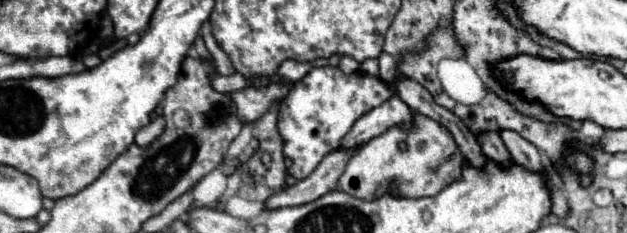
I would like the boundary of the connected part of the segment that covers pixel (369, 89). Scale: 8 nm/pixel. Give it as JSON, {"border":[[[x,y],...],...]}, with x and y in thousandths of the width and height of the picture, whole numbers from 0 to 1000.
{"border":[[[530,283],[494,300],[466,369],[463,412],[456,412],[443,464],[443,558],[456,601],[453,670],[466,687],[459,747],[472,773],[491,764],[491,747],[504,730],[510,687],[545,618],[545,592],[571,506],[577,506],[584,481],[606,455],[628,403],[632,395],[616,352],[584,309],[549,318],[542,292]]]}

